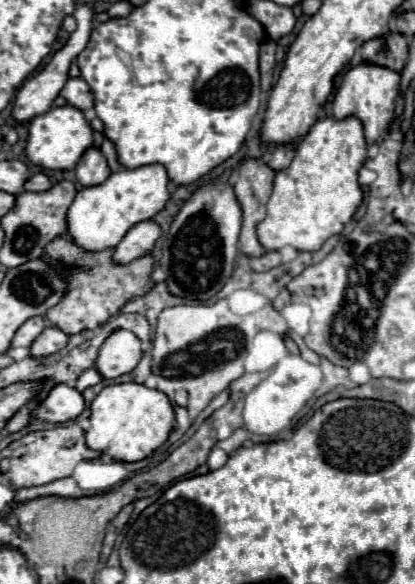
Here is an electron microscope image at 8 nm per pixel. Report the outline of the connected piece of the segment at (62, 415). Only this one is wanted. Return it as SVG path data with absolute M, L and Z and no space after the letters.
M56 384L48 398L38 404L36 418L42 418L46 422L68 422L76 420L84 410L84 398L82 394L68 386L68 384Z

